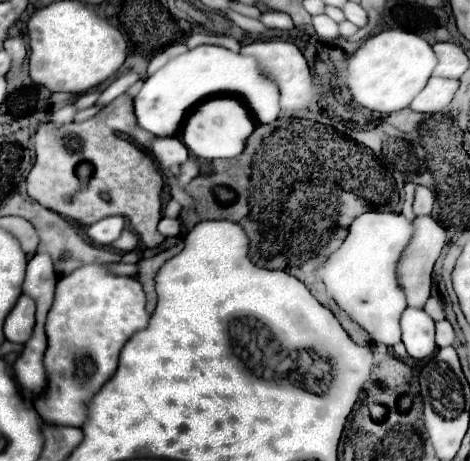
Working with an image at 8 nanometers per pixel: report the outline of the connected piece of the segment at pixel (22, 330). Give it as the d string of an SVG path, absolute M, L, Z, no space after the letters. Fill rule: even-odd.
M20 296L16 306L6 318L4 324L4 334L10 342L24 344L34 328L34 312L36 312L36 302L30 296Z

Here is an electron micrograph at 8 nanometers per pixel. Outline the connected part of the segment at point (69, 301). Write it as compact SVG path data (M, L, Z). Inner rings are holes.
M88 264L58 280L56 298L46 320L48 350L44 354L44 368L48 384L36 398L36 410L42 420L60 426L84 426L88 402L116 372L122 346L134 332L148 326L150 316L144 308L142 284L130 276L110 274L100 264Z

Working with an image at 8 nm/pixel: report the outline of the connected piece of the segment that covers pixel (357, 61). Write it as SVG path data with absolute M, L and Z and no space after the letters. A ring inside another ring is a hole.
M392 28L368 38L354 54L348 56L346 84L352 98L360 106L382 114L392 114L410 106L410 102L432 76L434 66L436 54L422 36L402 28Z

